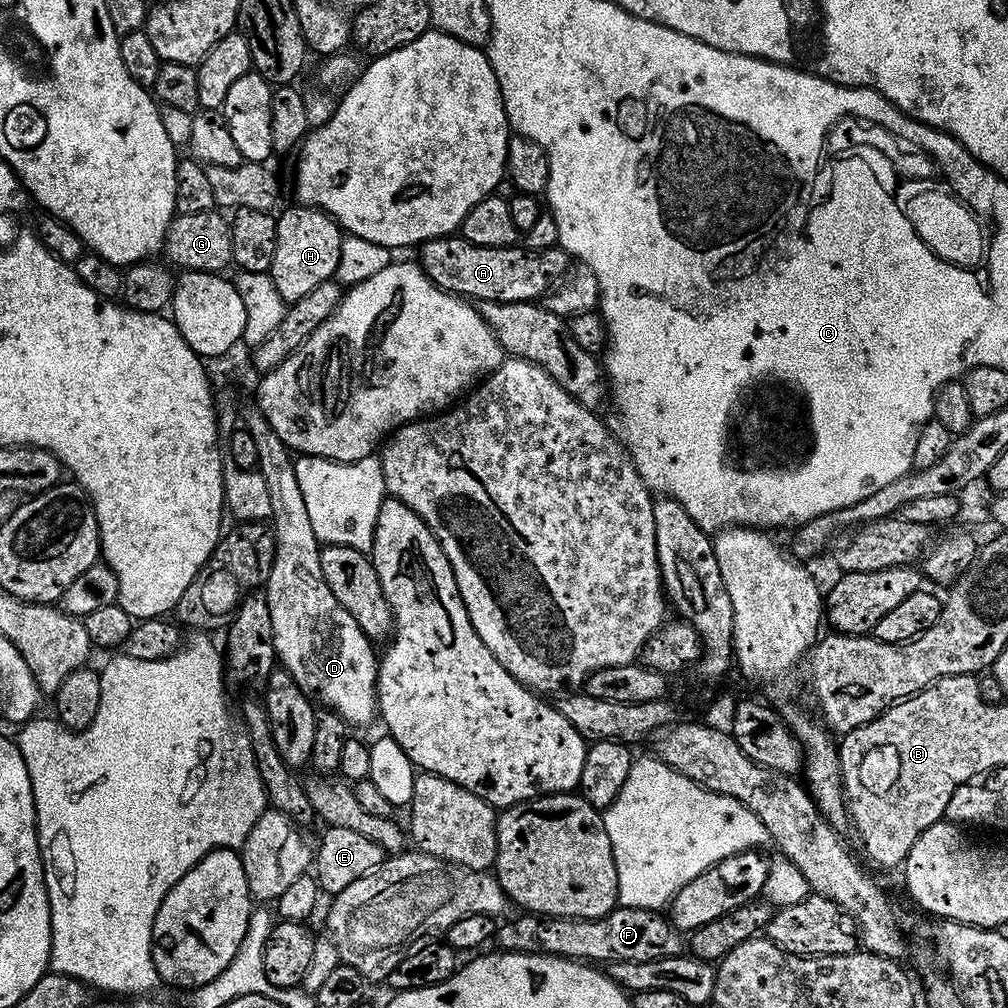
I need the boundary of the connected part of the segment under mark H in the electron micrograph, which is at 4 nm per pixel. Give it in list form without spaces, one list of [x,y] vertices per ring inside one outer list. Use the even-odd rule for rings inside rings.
[[[312,206],[295,207],[290,209],[284,217],[276,220],[276,253],[270,273],[272,281],[276,283],[278,294],[292,306],[299,305],[301,303],[299,300],[306,299],[315,288],[322,287],[328,279],[331,281],[335,277],[340,268],[340,259],[346,239],[340,225],[328,213],[319,211]]]

